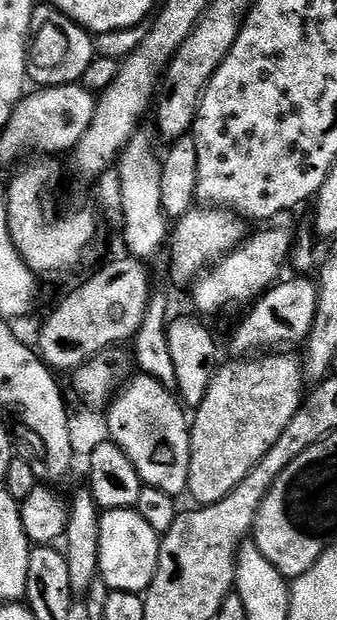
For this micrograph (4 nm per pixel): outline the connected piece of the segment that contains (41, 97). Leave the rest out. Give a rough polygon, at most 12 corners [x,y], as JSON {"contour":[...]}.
{"contour":[[77,83],[16,104],[25,152],[73,150],[97,102]]}

